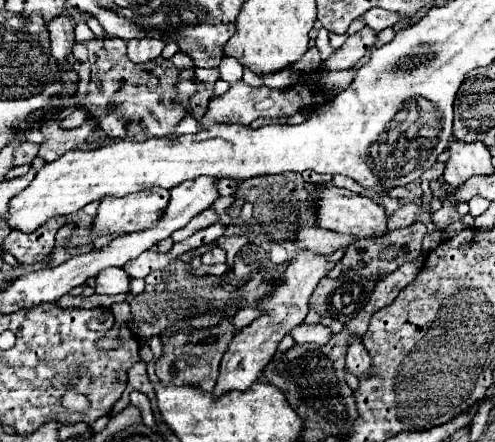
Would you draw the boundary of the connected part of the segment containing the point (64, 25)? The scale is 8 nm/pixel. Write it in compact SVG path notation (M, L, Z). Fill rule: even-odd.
M58 16L56 20L46 22L48 32L50 32L50 46L52 46L52 56L62 62L74 44L74 24L66 16Z

